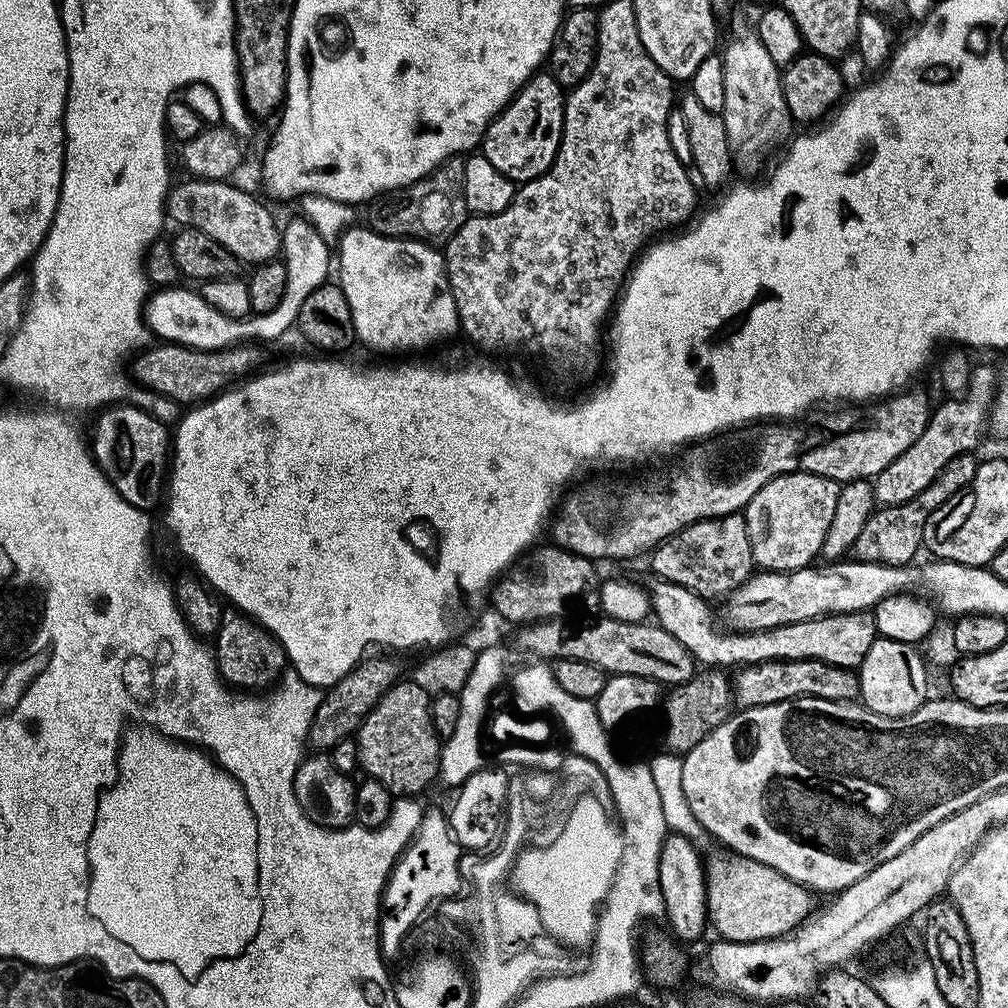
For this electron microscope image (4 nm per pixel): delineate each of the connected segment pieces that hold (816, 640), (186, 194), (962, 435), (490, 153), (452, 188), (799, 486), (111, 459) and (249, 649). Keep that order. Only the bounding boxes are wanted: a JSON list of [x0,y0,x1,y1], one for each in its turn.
[[646,578,878,670],[166,179,281,266],[874,363,999,506],[479,70,566,186],[367,158,470,246],[742,472,840,572],[90,402,170,509],[214,612,286,690]]

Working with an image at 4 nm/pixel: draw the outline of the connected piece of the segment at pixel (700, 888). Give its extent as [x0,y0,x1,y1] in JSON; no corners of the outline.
[658,834,708,940]

